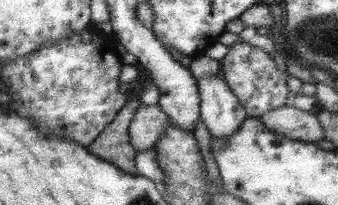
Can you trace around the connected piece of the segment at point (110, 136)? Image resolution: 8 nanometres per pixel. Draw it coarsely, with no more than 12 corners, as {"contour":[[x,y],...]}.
{"contour":[[147,74],[127,104],[88,147],[99,158],[139,175],[130,127],[142,105]]}

